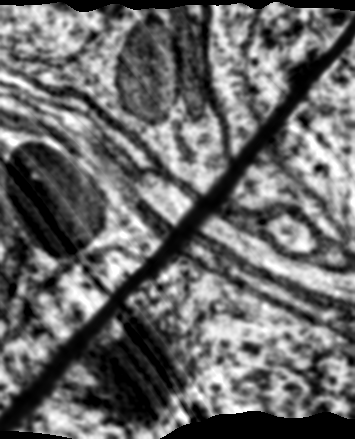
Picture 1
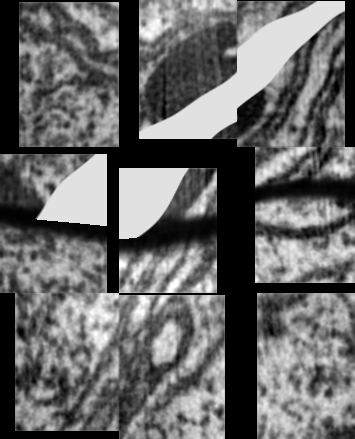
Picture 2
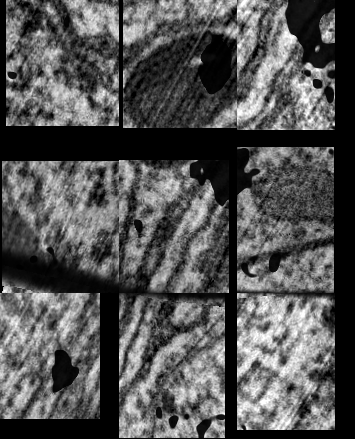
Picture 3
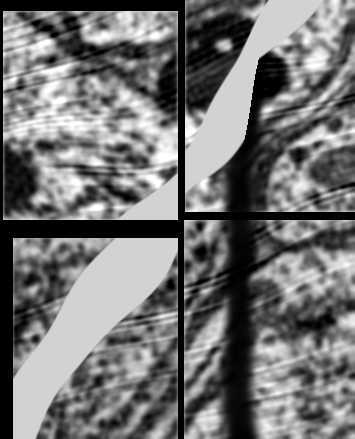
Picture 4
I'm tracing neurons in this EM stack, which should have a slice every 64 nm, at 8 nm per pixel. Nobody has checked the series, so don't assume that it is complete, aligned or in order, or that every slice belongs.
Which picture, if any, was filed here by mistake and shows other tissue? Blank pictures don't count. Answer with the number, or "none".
none

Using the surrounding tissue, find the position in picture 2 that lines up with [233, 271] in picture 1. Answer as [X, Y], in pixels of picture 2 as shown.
[119, 300]

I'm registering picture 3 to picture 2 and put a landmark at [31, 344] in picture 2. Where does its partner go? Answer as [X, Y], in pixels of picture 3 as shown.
[8, 310]

